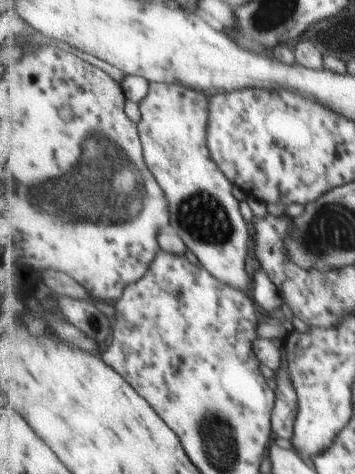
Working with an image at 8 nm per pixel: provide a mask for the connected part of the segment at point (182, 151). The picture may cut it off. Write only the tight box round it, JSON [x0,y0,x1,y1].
[138,82,253,292]

